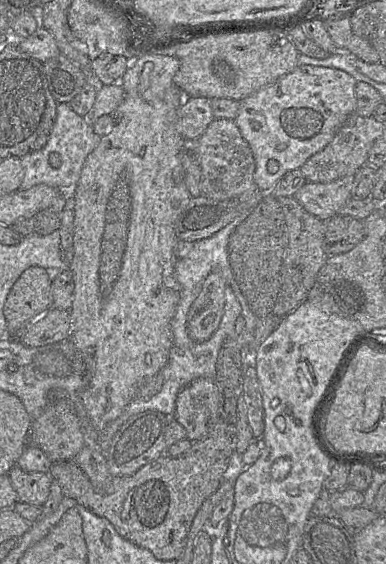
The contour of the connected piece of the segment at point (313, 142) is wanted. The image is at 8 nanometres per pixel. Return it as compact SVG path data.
M298 65L275 83L239 101L234 120L253 153L256 165L253 179L260 191L270 192L287 172L300 169L310 157L330 143L339 128L355 113L356 83L352 76L339 69Z

